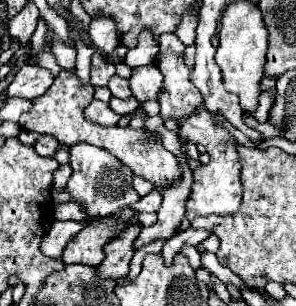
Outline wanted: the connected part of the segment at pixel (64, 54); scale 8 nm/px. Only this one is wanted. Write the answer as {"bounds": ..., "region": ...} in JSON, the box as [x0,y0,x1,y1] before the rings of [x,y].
{"bounds":[50,36,76,68],"region":[[[52,36],[52,42],[50,42],[50,50],[52,54],[56,56],[56,62],[62,66],[62,68],[72,68],[74,66],[74,60],[76,60],[76,48],[66,44],[60,36]]]}

